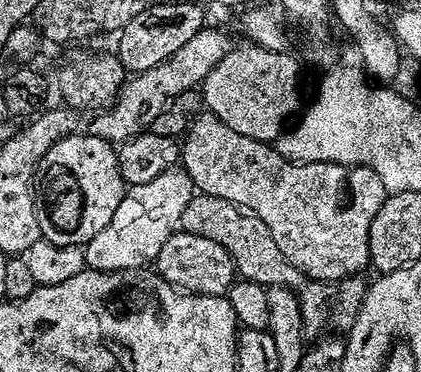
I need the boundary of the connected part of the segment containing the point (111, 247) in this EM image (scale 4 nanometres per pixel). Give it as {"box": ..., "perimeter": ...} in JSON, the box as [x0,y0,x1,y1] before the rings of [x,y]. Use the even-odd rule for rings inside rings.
{"box":[85,166,196,272],"perimeter":[[[179,166],[166,168],[157,178],[153,178],[153,182],[130,185],[124,191],[121,206],[117,206],[109,226],[105,226],[105,230],[101,230],[85,245],[86,267],[98,272],[129,272],[146,269],[157,258],[157,254],[161,254],[161,246],[165,246],[165,242],[169,242],[171,235],[180,227],[181,214],[185,214],[185,206],[189,206],[191,197],[196,195],[196,192],[195,183]]]}

